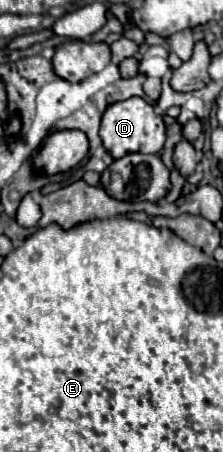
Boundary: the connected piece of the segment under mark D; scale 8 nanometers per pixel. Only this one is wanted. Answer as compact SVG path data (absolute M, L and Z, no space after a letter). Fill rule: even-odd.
M130 97L126 101L108 105L106 113L102 115L100 137L106 151L114 159L124 157L126 153L160 153L166 141L166 127L162 115L156 115L150 103L146 103L142 97Z

